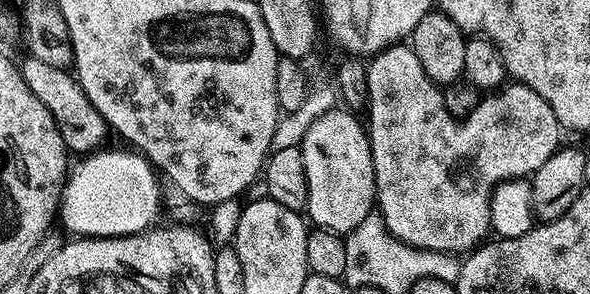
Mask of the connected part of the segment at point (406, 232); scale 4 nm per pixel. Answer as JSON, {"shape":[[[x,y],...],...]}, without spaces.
{"shape":[[[397,45],[378,52],[367,60],[364,76],[368,90],[366,130],[376,178],[375,206],[390,234],[411,247],[468,253],[483,244],[492,231],[487,211],[492,188],[507,179],[530,177],[561,146],[562,128],[554,109],[534,89],[521,83],[505,82],[495,93],[485,94],[468,117],[458,120],[447,112],[443,90],[422,69],[411,46]]]}

